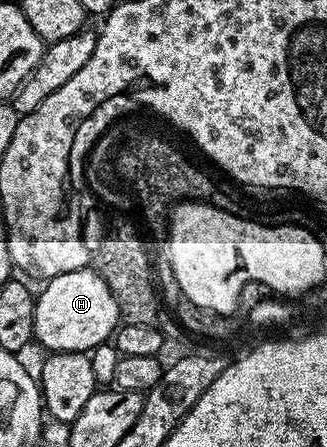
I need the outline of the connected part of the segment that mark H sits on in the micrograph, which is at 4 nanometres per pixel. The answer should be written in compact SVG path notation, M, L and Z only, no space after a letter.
M93 267L72 270L71 273L49 277L45 281L42 293L37 293L34 301L34 340L46 347L47 353L52 352L85 352L87 354L107 343L115 335L120 324L118 303L108 290L108 282Z

